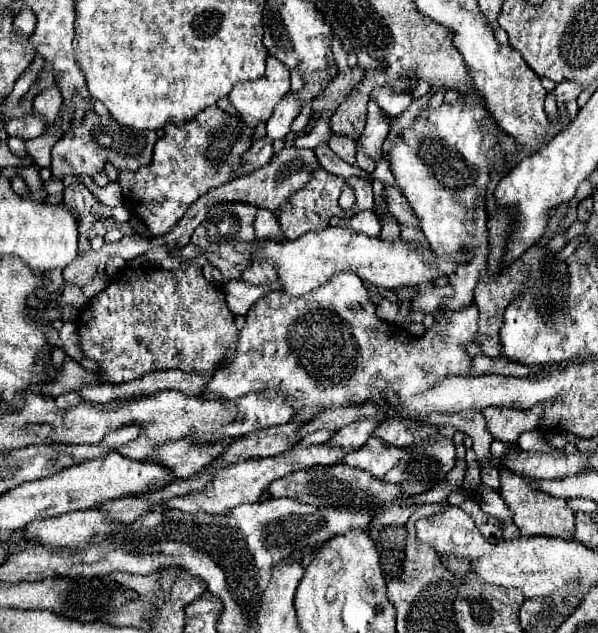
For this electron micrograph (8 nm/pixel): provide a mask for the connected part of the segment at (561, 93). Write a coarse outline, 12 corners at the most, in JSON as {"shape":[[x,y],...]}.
{"shape":[[562,81],[552,93],[558,101],[574,99],[582,85],[574,81]]}

